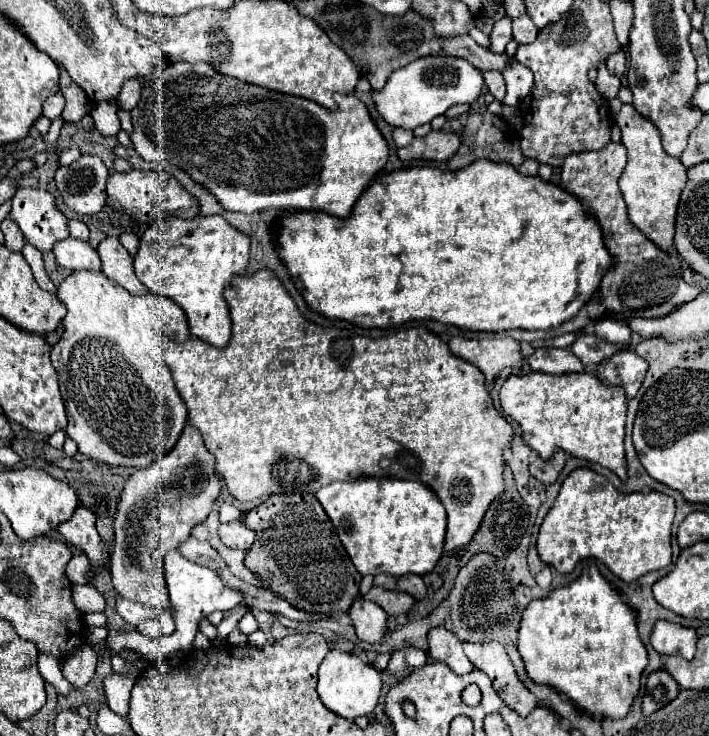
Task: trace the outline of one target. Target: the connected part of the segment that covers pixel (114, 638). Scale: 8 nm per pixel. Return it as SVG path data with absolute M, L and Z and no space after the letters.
M170 551L164 559L164 573L166 573L166 583L168 583L168 593L170 593L170 601L174 607L174 621L176 621L176 631L170 637L162 637L160 639L151 639L146 635L138 635L136 629L130 631L116 631L110 629L108 631L108 645L114 653L120 653L124 649L130 651L138 651L142 653L146 659L150 659L151 663L157 663L160 659L172 657L178 651L188 651L192 649L192 641L198 633L198 623L204 615L212 613L212 611L230 611L236 605L242 605L242 597L240 591L236 589L228 589L222 579L218 577L218 573L214 573L208 567L200 567L188 559L184 559L178 551Z

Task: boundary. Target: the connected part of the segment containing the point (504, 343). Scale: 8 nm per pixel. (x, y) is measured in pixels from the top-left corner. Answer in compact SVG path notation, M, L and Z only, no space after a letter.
M452 337L448 345L456 357L476 365L486 375L488 385L496 379L496 375L504 367L520 367L522 365L520 343L514 341L512 337L484 339L484 341Z

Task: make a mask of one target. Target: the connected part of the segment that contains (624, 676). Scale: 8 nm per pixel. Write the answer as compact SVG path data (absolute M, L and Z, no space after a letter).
M596 565L588 567L588 573L580 573L580 577L570 585L550 591L542 599L534 599L524 609L518 629L518 653L532 681L552 685L566 693L570 701L586 713L612 719L620 719L628 713L630 703L640 689L640 675L648 665L646 647L636 631L634 613L624 605L618 591L600 575Z

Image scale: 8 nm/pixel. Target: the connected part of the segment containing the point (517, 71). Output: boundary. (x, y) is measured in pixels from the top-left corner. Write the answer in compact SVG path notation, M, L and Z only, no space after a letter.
M514 59L512 67L504 69L504 81L506 81L506 97L502 99L504 105L516 105L518 99L526 97L532 89L532 71L524 65L518 65L518 61Z

